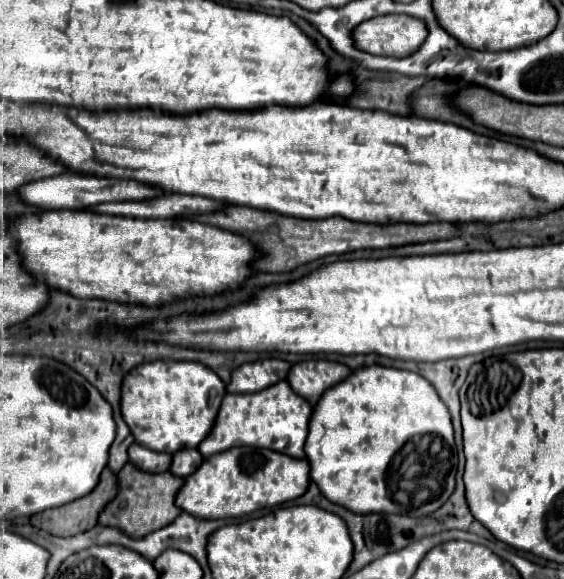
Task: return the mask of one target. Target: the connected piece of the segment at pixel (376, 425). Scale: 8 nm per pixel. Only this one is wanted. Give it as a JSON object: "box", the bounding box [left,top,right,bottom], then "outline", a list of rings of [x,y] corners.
{"box":[305,364,457,518],"outline":[[[373,364],[355,370],[343,382],[335,384],[335,388],[329,388],[313,410],[305,454],[311,464],[311,480],[323,496],[351,512],[423,518],[441,508],[455,492],[457,450],[451,414],[439,400],[433,384],[409,370]]]}

